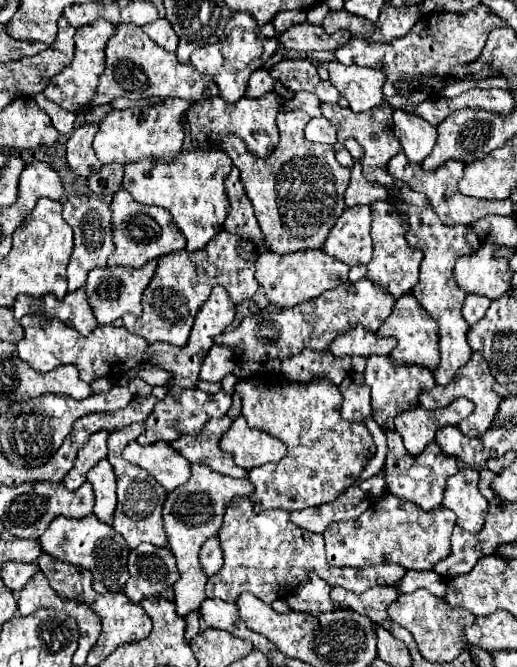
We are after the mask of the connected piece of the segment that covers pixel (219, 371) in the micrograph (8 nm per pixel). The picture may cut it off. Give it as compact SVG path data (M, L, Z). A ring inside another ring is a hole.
M214 345L208 351L208 357L202 363L200 369L200 381L210 381L210 383L218 383L222 381L224 375L232 373L234 369L234 359L232 359L232 349L224 347L224 345Z

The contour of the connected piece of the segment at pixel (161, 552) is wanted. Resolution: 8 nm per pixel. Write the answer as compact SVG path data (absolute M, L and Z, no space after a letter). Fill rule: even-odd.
M148 543L130 551L128 571L130 579L124 589L132 603L140 603L144 597L162 595L180 577L170 547L154 547Z

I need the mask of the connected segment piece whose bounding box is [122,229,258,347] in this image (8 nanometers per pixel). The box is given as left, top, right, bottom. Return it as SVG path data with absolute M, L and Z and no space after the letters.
M224 229L204 249L198 251L182 249L162 255L158 259L154 277L150 279L148 287L142 293L142 307L144 307L142 315L140 317L124 315L122 317L124 327L144 337L148 343L164 341L178 347L186 345L194 323L194 315L204 305L204 301L208 299L210 291L216 285L222 285L236 305L250 299L256 293L258 289L258 281L254 277L256 259L258 251L252 241L242 239Z

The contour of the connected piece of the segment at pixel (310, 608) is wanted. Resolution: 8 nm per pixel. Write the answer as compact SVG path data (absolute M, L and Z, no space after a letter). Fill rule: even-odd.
M312 575L312 579L304 583L304 587L298 587L296 593L288 597L288 605L290 609L308 611L308 613L322 613L342 607L340 603L336 605L330 599L330 585L324 583L324 579L320 579L318 575Z

